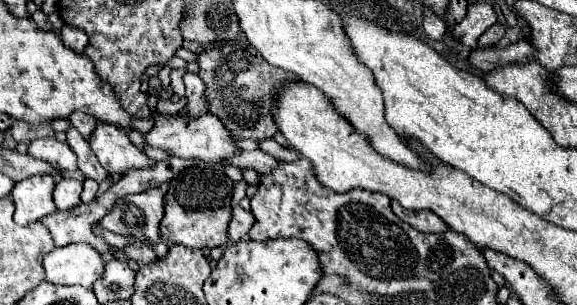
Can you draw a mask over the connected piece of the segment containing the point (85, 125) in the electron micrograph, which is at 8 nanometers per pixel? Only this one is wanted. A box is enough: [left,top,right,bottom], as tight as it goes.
[69,111,97,139]

